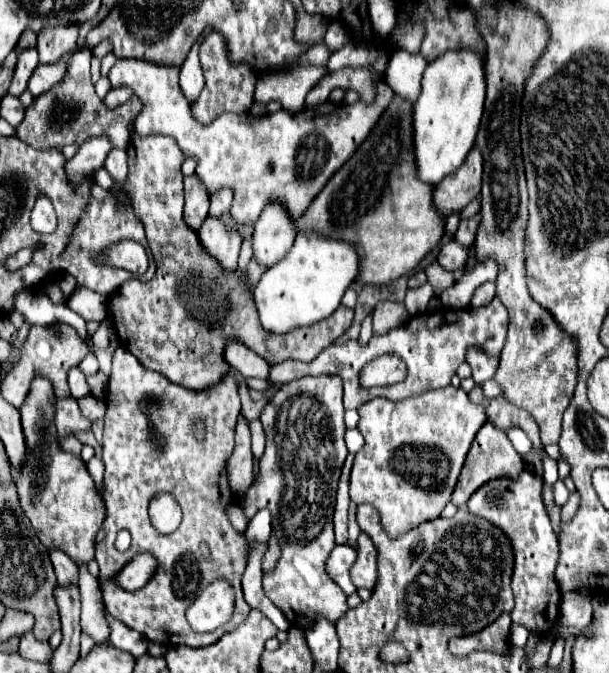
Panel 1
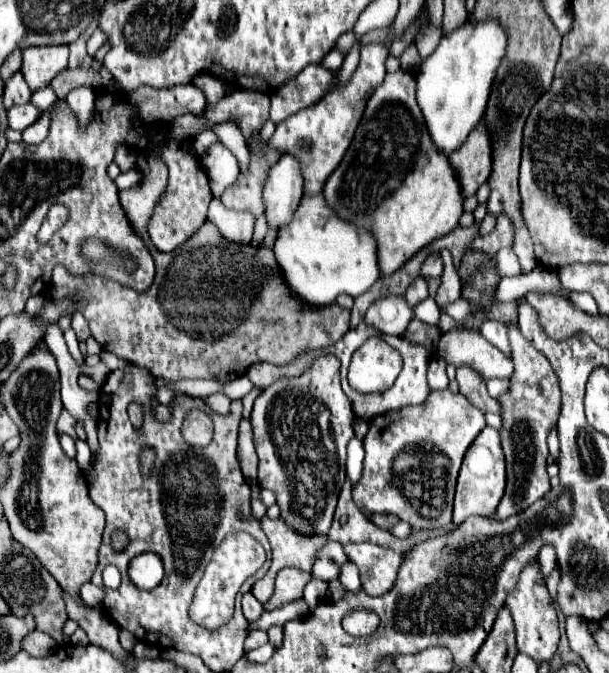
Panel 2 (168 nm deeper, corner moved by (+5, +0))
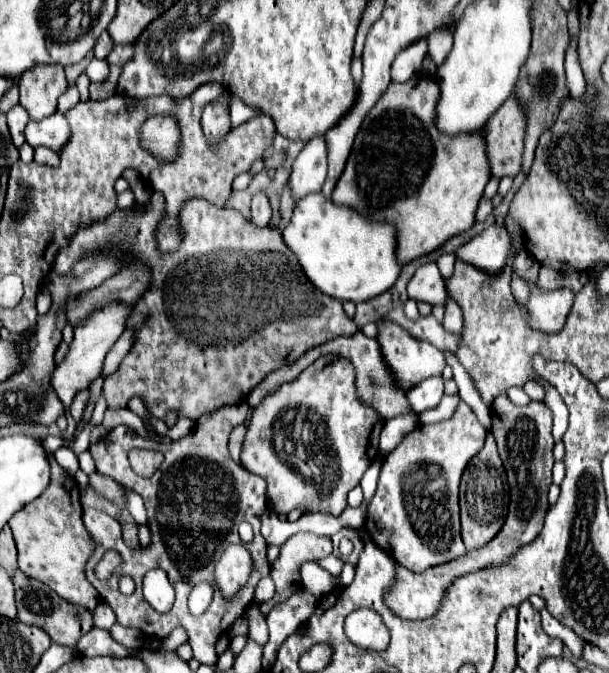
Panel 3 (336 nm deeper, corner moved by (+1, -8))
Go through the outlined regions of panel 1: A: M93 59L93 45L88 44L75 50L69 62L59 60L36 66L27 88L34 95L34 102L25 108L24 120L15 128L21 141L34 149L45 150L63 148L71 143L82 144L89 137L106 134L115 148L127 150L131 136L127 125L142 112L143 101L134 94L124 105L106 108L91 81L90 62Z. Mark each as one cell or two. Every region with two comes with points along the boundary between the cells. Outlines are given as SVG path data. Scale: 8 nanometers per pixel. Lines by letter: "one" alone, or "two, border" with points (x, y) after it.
A: two, border (69, 62), (63, 78), (46, 92), (39, 94), (35, 98)

